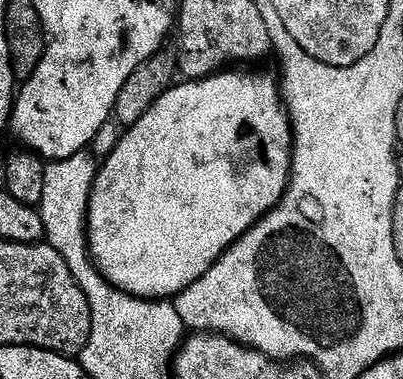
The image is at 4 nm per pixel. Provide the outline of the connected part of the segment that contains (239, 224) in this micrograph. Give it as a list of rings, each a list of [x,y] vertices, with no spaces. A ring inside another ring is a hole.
[[[225,69],[218,75],[208,75],[205,79],[193,79],[184,84],[173,86],[162,97],[158,97],[158,101],[154,101],[150,113],[146,113],[146,117],[142,117],[142,121],[138,121],[134,126],[127,128],[127,130],[121,134],[120,140],[118,141],[118,149],[114,149],[114,153],[110,153],[107,159],[99,164],[96,180],[92,186],[90,205],[88,206],[88,250],[92,252],[92,259],[96,262],[96,267],[99,271],[101,271],[119,291],[124,291],[126,294],[133,295],[139,299],[171,300],[173,297],[183,293],[190,285],[194,285],[194,281],[198,281],[204,276],[263,215],[270,213],[282,201],[282,197],[288,188],[288,183],[292,179],[292,124],[288,122],[288,112],[285,111],[284,101],[280,97],[280,84],[277,76],[275,74],[267,75],[264,71],[252,70],[256,69]]]

